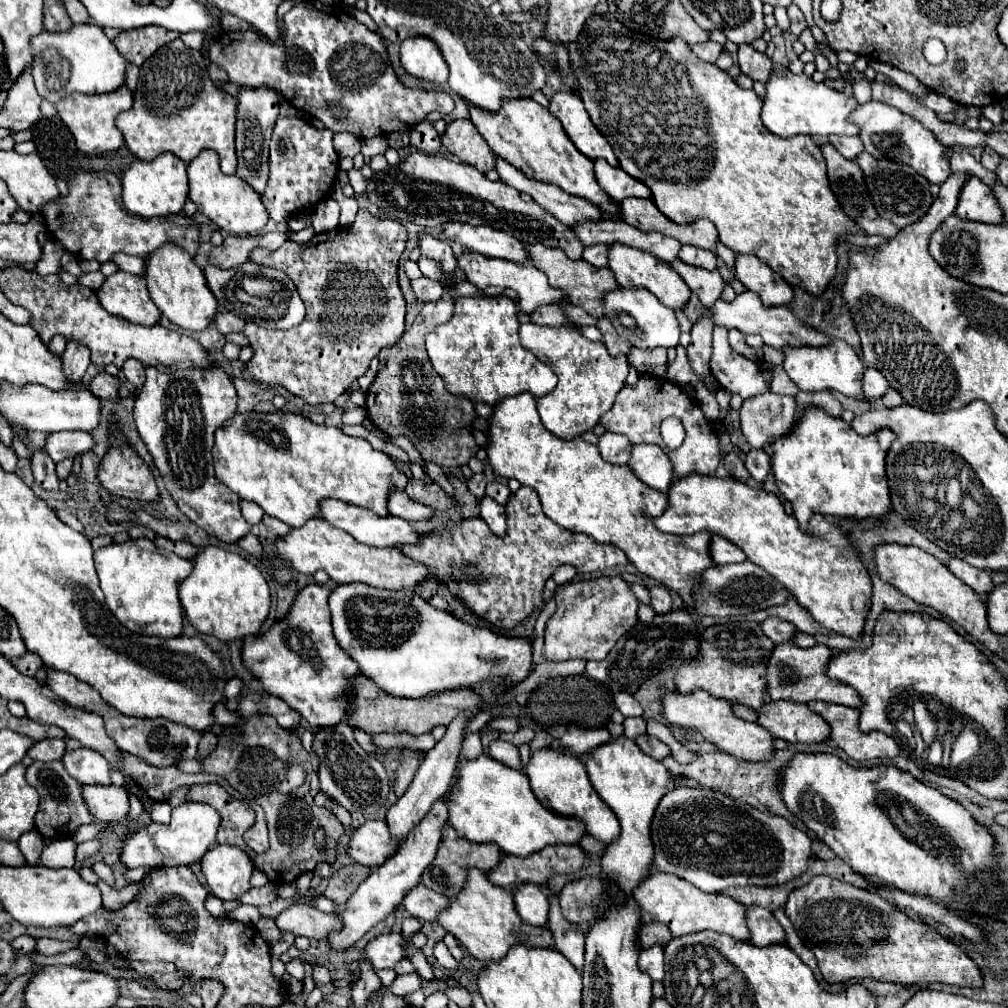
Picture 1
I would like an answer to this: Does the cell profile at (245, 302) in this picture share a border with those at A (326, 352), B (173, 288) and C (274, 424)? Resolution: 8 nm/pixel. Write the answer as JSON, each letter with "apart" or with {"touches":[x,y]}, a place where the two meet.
{"A":{"touches":[297,292]},"B":{"touches":[210,290]},"C":"apart"}

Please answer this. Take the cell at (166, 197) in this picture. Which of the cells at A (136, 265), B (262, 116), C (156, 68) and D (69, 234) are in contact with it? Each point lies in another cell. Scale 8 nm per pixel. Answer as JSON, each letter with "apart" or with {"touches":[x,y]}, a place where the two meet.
{"A":"apart","B":"apart","C":{"touches":[164,152]},"D":{"touches":[138,214]}}

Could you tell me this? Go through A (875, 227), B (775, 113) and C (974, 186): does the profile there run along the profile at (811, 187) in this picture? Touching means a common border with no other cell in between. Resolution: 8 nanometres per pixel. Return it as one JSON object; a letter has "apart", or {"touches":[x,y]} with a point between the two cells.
{"A":{"touches":[857,226]},"B":{"touches":[772,132]},"C":"apart"}

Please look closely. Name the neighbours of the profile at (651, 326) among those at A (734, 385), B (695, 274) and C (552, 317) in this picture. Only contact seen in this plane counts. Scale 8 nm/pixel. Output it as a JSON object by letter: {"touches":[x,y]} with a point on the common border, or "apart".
{"A":"apart","B":"apart","C":"apart"}

